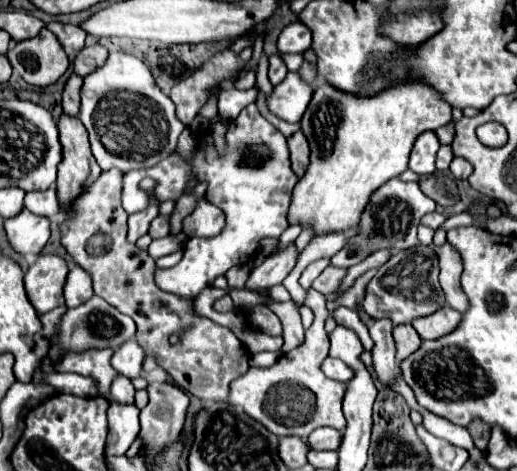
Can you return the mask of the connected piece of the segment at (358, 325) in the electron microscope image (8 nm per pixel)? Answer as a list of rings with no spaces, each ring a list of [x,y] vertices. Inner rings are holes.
[[[339,306],[337,310],[333,310],[333,318],[335,318],[335,322],[339,326],[351,328],[359,336],[359,340],[361,340],[361,344],[363,344],[365,350],[371,350],[373,348],[373,340],[371,340],[369,332],[367,332],[367,326],[361,322],[361,318],[359,318],[359,314],[355,310],[345,308],[345,306]]]

